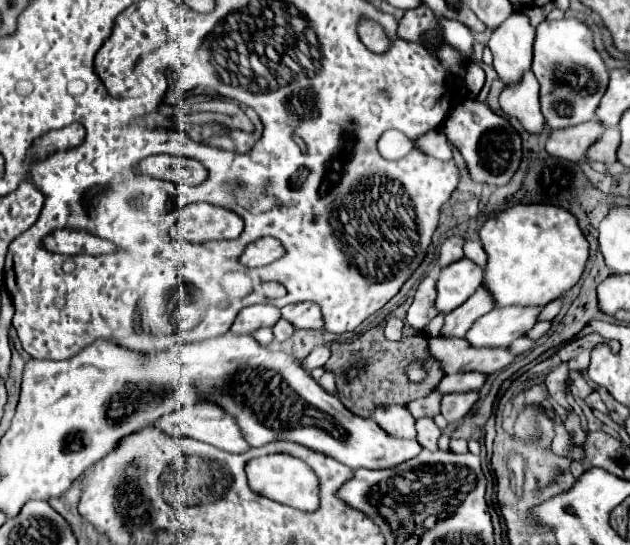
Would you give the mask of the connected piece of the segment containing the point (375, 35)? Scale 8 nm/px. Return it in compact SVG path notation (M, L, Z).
M361 18L357 27L357 35L375 53L384 53L390 46L390 40L384 29L377 22L367 18Z

